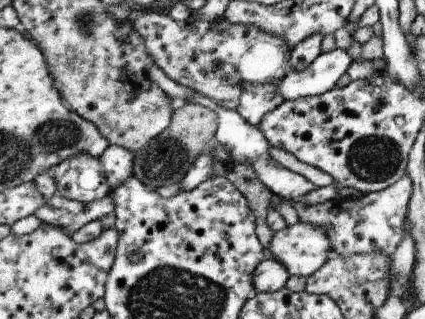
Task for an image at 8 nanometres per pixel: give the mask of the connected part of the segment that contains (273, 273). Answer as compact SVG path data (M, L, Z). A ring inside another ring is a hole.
M267 257L253 273L254 292L276 293L287 286L290 272L278 260Z

